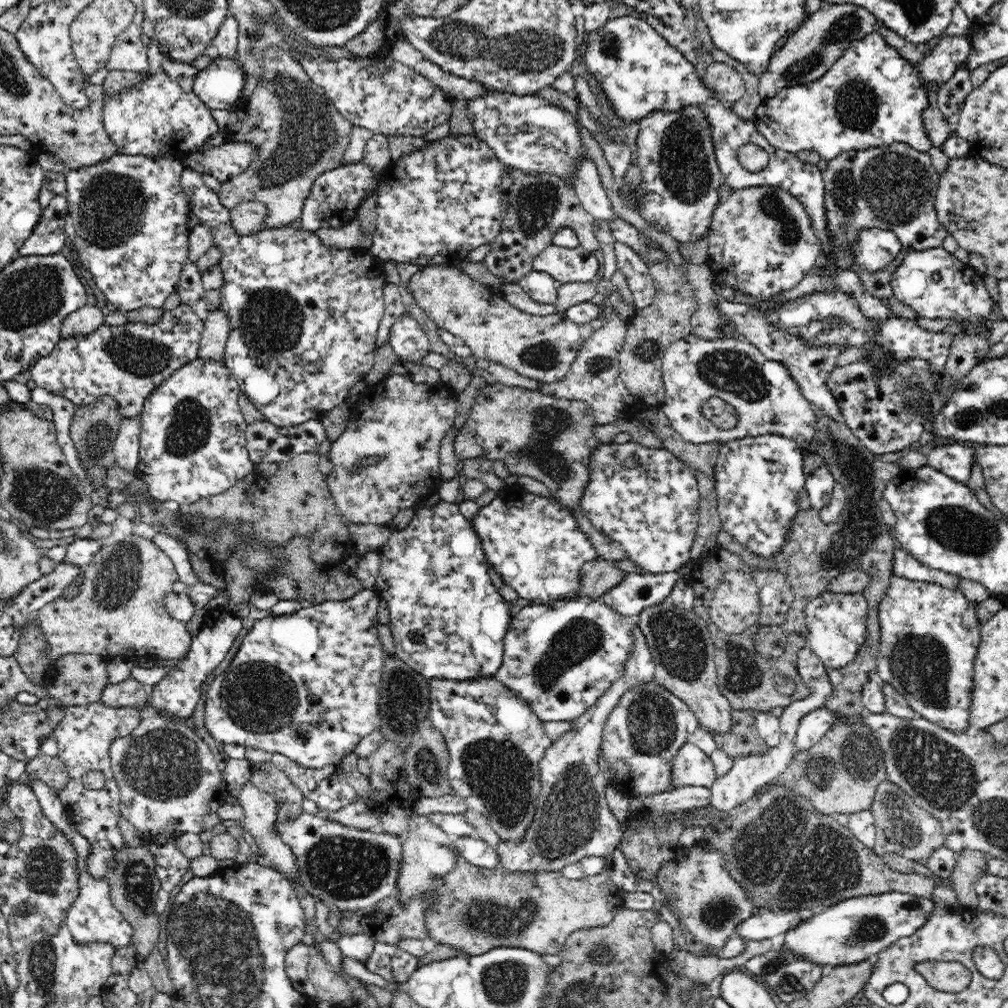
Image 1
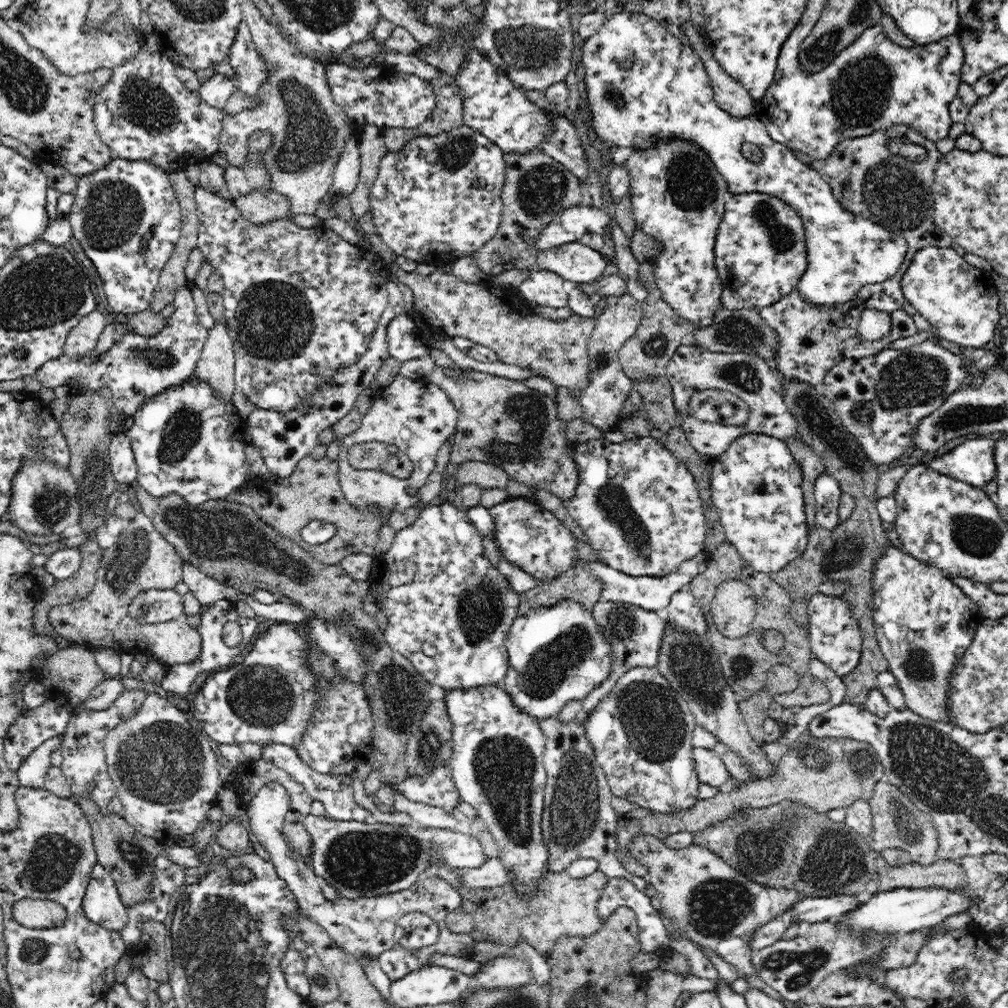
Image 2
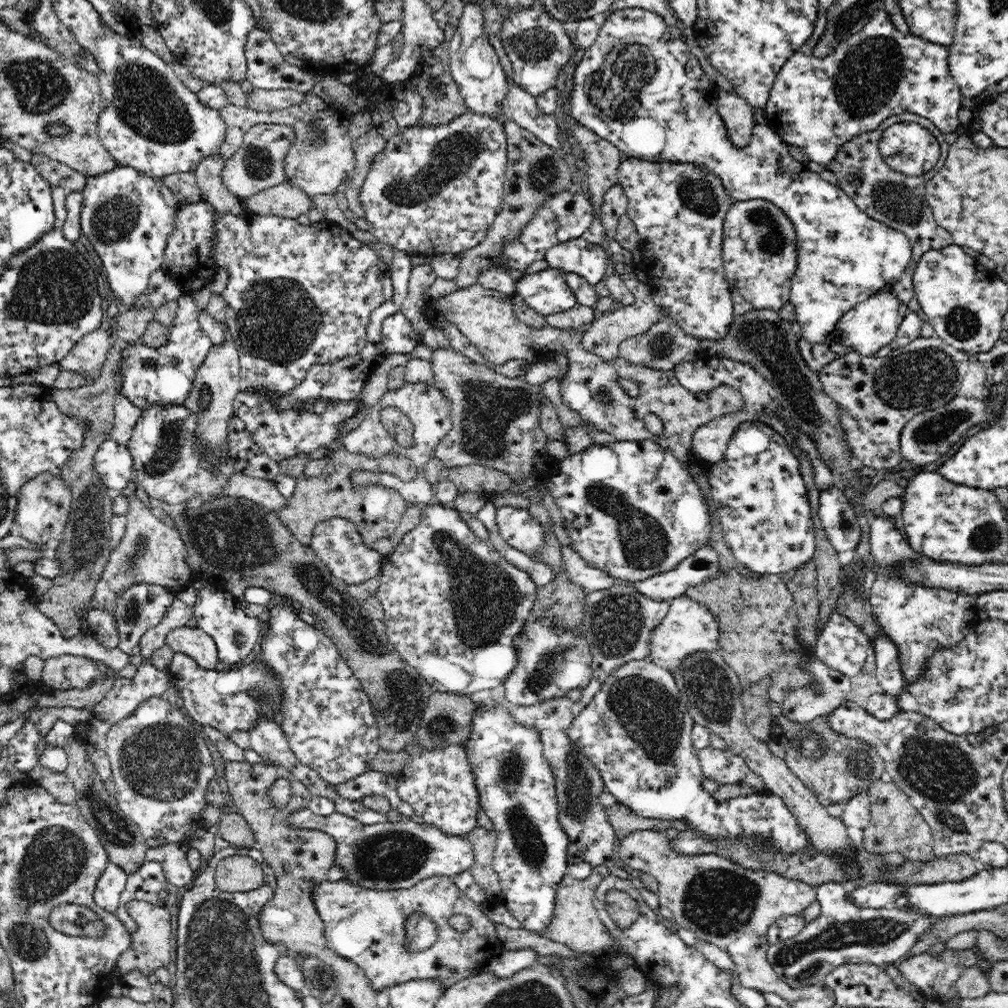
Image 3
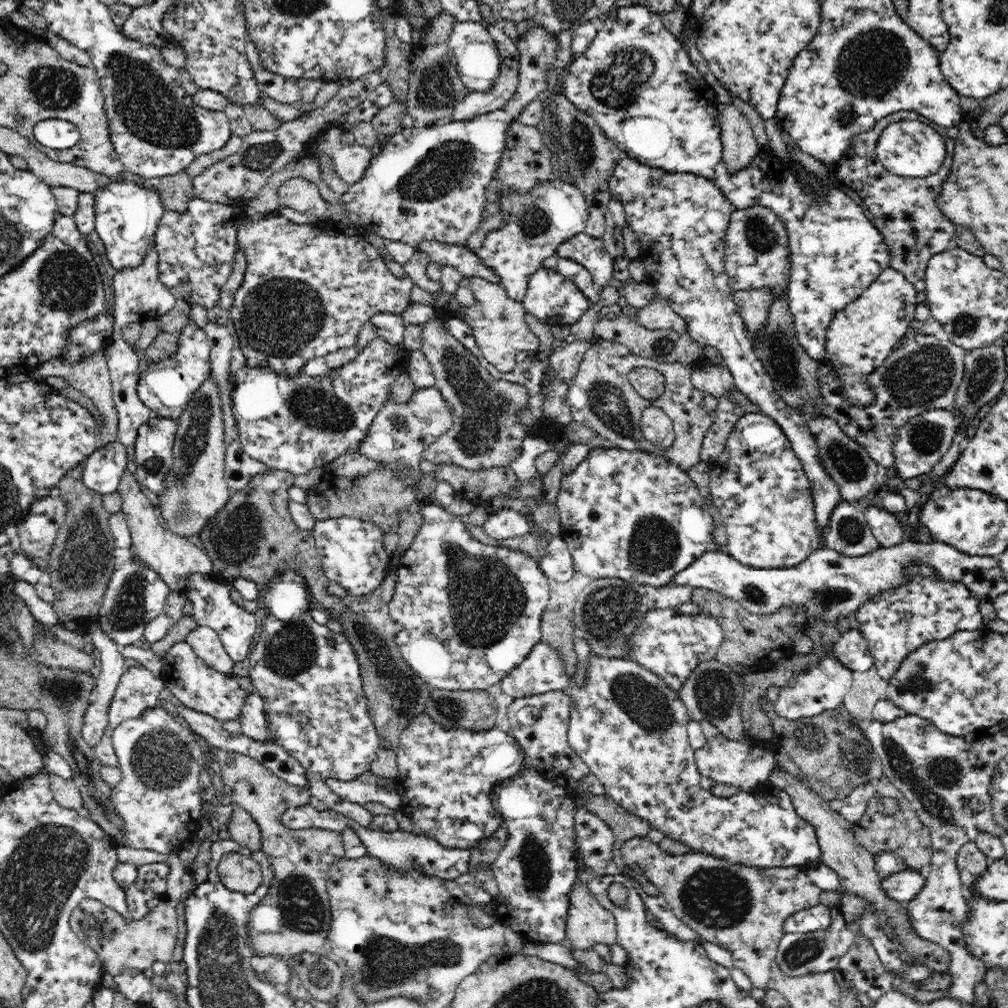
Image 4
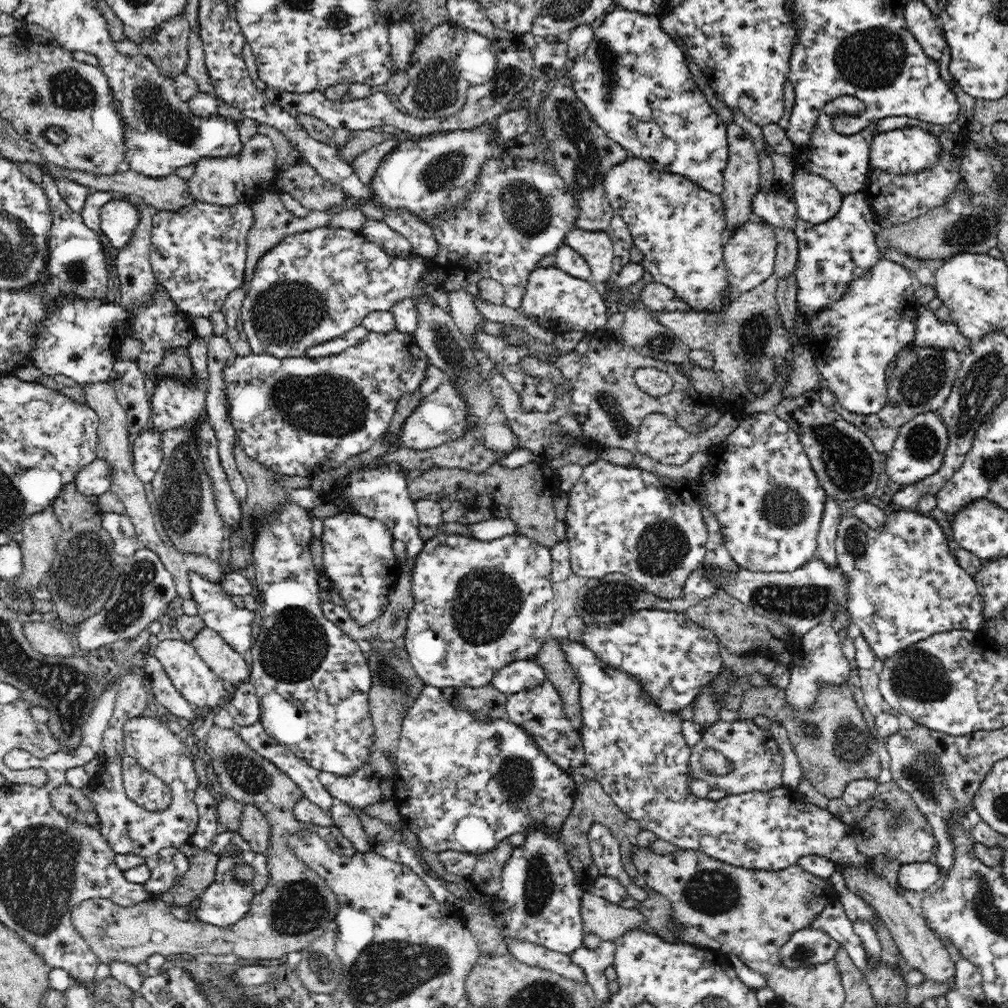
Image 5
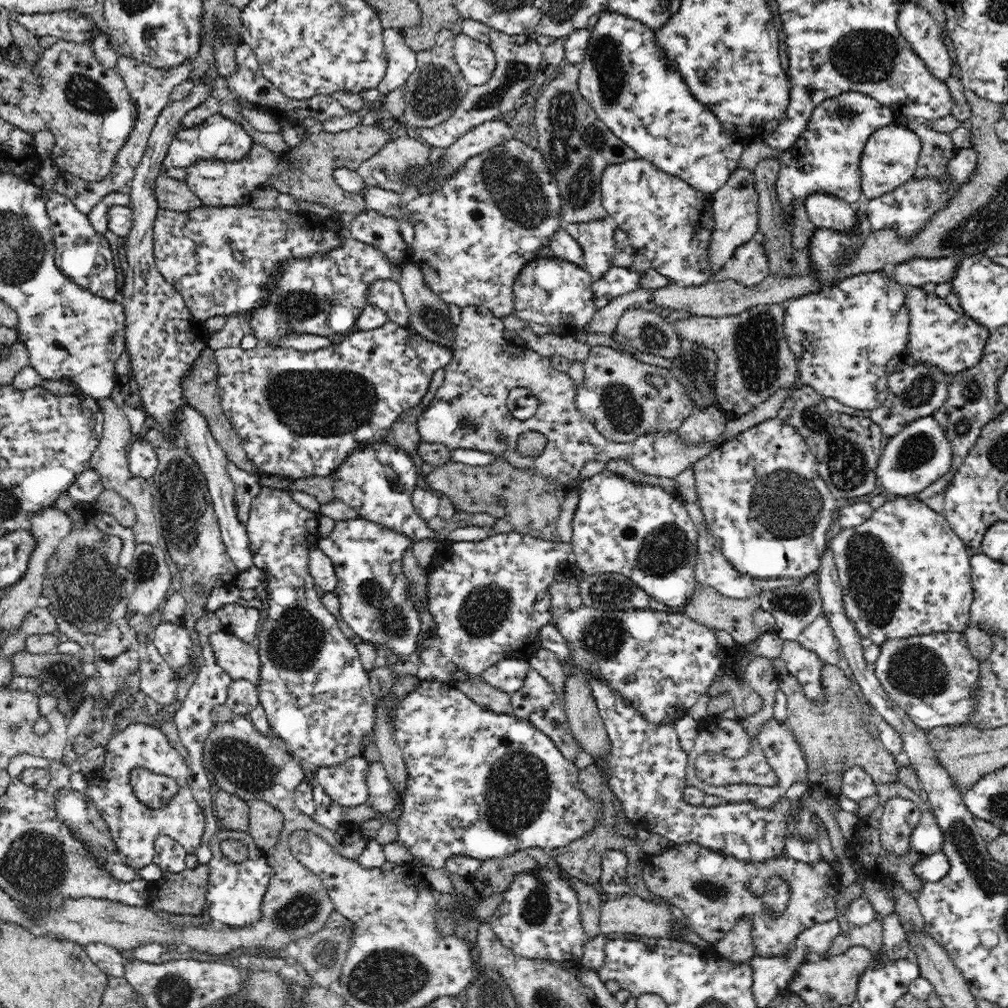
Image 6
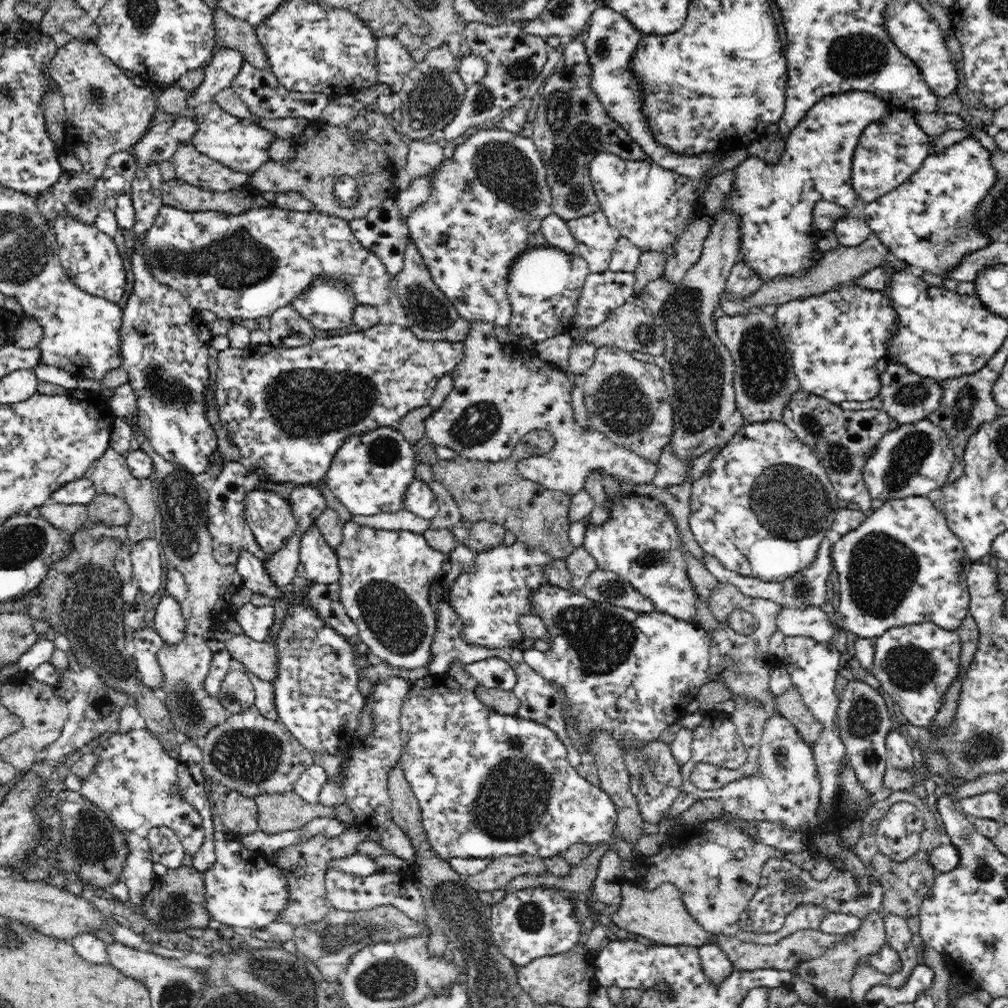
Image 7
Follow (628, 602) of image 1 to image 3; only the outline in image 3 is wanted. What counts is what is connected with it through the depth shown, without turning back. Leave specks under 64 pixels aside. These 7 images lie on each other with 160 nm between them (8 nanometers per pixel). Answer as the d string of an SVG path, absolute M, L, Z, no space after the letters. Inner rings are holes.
M706 544L680 562L676 568L629 585L642 592L646 598L671 601L684 595L687 588L715 577L719 573L718 563L717 552ZM562 546L562 561L564 561L562 565L566 569L568 579L582 585L587 591L606 590L619 581L620 583L628 583L588 565L573 548Z

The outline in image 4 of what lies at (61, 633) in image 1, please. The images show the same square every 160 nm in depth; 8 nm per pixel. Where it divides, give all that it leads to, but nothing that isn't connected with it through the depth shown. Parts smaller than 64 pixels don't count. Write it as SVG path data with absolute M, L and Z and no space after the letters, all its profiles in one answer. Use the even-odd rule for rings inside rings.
M124 470L117 493L123 501L122 511L130 521L129 532L132 539L130 550L133 558L137 558L158 573L158 576L175 592L186 589L196 577L209 577L212 572L212 561L205 550L190 542L188 537L172 533L159 525L158 514L154 513L155 506L142 493L138 481L130 471ZM196 628L189 632L185 641L193 651L214 670L222 674L232 675L234 662L225 651L218 633L210 628Z

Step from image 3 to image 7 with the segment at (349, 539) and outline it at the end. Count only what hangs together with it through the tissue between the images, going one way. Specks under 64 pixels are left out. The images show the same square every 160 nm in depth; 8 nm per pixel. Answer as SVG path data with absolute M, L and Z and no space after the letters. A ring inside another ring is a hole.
M354 521L344 522L340 545L333 551L340 567L339 595L343 607L358 627L357 636L384 663L402 669L426 667L431 657L430 647L437 630L433 607L430 606L428 590L430 581L440 572L446 555L428 546L421 534L409 530L376 530Z

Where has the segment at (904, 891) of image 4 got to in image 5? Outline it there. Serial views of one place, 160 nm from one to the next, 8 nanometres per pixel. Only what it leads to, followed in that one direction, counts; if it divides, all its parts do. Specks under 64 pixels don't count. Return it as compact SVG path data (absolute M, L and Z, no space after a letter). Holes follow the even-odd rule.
M912 862L903 864L898 871L898 884L905 890L923 894L935 888L944 874L939 866L931 862Z

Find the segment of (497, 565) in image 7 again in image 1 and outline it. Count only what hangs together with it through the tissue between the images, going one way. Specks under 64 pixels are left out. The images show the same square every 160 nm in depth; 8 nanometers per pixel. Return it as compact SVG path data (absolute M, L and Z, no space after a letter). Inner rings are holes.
M440 501L429 507L415 508L414 518L410 524L402 530L394 530L388 542L379 547L380 570L372 590L379 599L386 601L388 605L392 636L394 639L395 656L403 660L409 667L419 672L426 679L446 678L451 681L465 681L478 677L494 677L503 661L504 635L508 632L510 621L513 616L510 614L511 601L506 600L499 590L492 585L490 575L488 575L488 561L482 548L482 543L478 533L474 530L473 524L467 519L459 509L457 503Z

